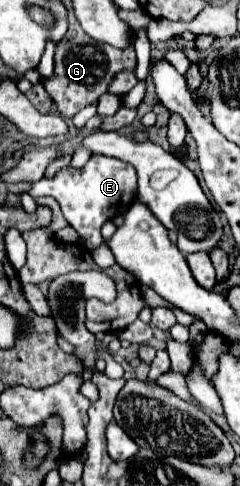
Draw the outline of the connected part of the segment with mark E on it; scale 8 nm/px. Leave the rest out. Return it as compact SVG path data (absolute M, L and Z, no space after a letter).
M94 153L82 169L60 169L54 179L40 179L28 193L34 199L44 195L54 197L60 203L66 221L86 239L86 247L94 249L102 243L100 227L108 219L122 215L136 199L136 169L122 159Z

